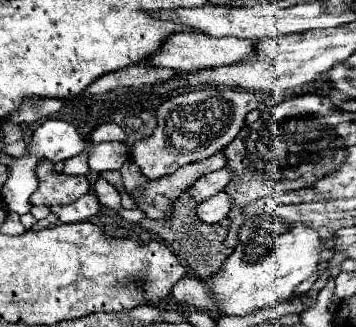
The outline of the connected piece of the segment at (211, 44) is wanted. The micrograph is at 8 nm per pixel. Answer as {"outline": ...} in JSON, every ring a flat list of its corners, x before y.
{"outline":[[177,32,161,46,161,50,153,58,149,58,149,62,153,66,161,66,161,68,165,66,165,68,173,68,173,70,187,74,187,72,197,72,203,68,219,68,219,66,227,66,227,64,239,64,243,60,249,60,251,56,255,56,253,40,213,38,207,34,199,34,199,32]]}

